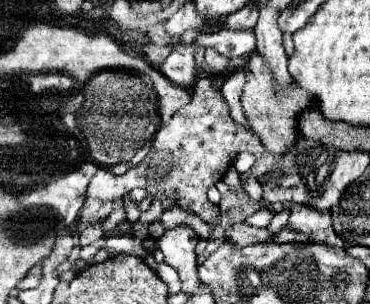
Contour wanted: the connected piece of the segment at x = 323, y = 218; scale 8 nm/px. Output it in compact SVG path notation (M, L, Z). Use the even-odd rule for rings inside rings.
M293 203L291 227L309 235L309 239L315 243L327 243L337 249L345 247L345 241L341 241L331 227L331 213L315 213L315 209L307 209L307 205Z

